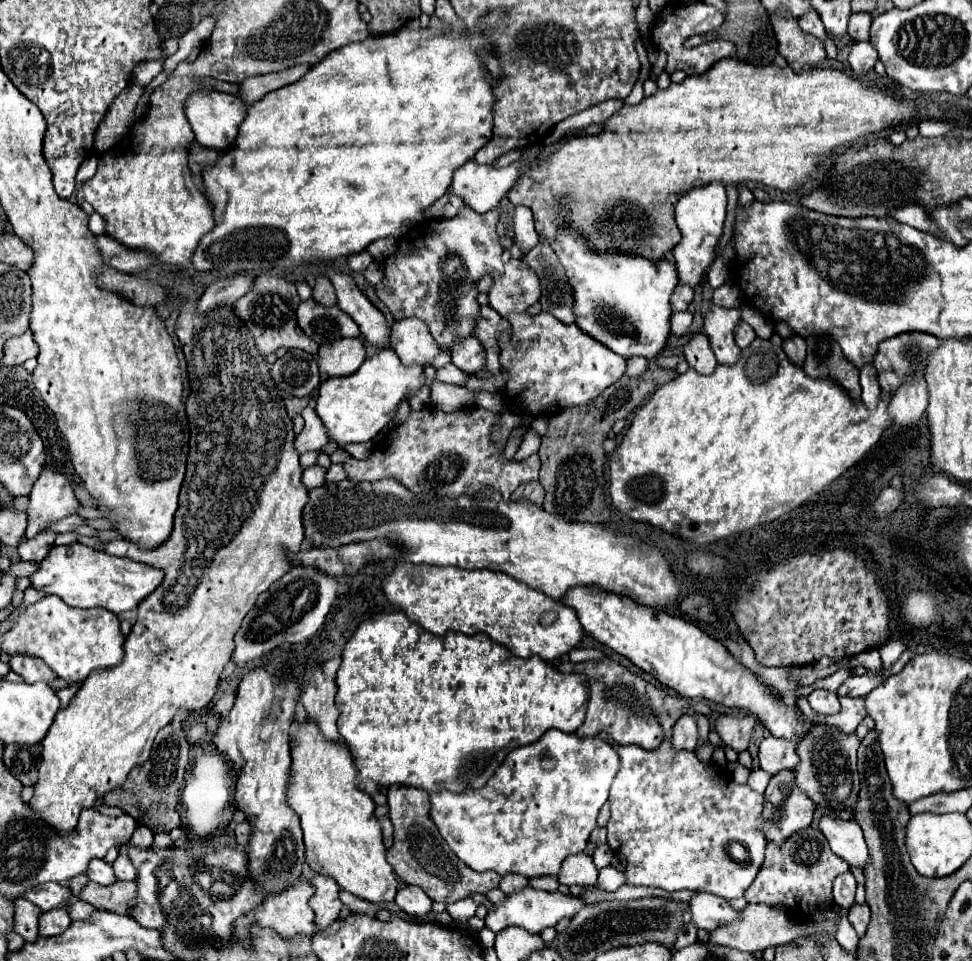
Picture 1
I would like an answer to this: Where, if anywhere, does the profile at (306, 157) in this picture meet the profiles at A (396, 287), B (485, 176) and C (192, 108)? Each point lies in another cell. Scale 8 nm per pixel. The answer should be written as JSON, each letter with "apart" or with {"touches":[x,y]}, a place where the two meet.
{"A":{"touches":[411,228]},"B":{"touches":[454,171]},"C":{"touches":[237,130]}}

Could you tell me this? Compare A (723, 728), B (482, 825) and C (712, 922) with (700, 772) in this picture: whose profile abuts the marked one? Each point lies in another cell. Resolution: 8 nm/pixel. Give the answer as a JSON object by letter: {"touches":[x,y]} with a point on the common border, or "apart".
{"A":"apart","B":{"touches":[615,776]},"C":{"touches":[714,894]}}

